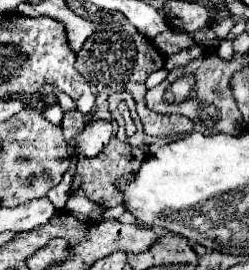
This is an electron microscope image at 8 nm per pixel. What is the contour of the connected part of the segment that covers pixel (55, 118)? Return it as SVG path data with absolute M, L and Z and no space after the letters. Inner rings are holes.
M52 103L52 105L44 105L44 107L42 107L42 115L44 115L50 123L60 125L64 111L62 111L62 107L60 107L58 103Z

